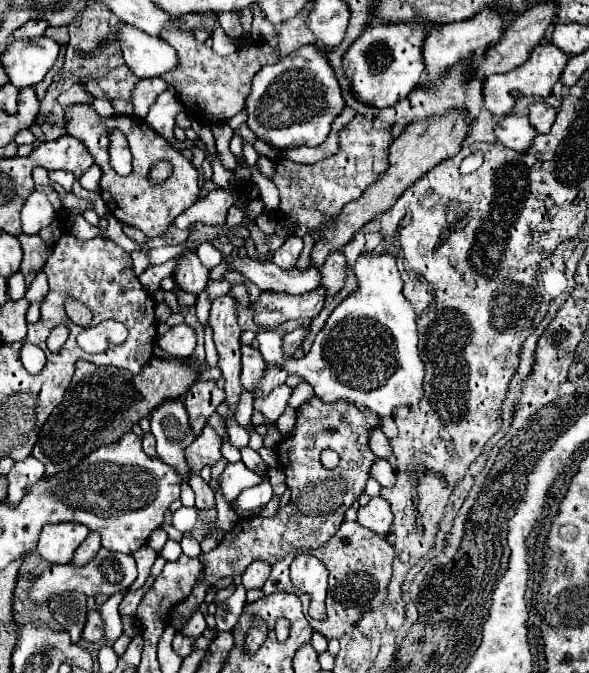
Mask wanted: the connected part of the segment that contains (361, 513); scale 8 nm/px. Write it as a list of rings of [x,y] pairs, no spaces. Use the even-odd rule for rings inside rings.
[[[370,498],[370,502],[366,506],[358,508],[358,522],[376,532],[376,534],[386,534],[388,528],[392,526],[392,510],[390,504],[384,498]]]

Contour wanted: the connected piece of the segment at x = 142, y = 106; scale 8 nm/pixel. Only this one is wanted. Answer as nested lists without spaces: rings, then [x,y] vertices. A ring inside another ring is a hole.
[[[150,78],[150,80],[140,80],[140,84],[136,86],[134,94],[132,94],[132,104],[134,104],[134,114],[138,118],[146,118],[150,106],[154,104],[156,96],[160,92],[164,92],[168,88],[168,84],[162,78]]]

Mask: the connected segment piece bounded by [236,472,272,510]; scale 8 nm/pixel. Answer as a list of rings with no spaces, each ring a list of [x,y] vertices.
[[[262,472],[260,478],[262,478],[262,482],[258,486],[240,492],[240,496],[236,498],[236,510],[252,510],[252,508],[266,506],[270,502],[270,498],[272,498],[272,486],[268,482],[268,474]]]

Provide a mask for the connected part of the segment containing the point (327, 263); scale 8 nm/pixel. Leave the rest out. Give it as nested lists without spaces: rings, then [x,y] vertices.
[[[342,252],[330,254],[318,270],[320,270],[320,276],[322,276],[320,284],[326,288],[328,298],[332,298],[344,286],[344,276],[346,276],[344,254]]]

